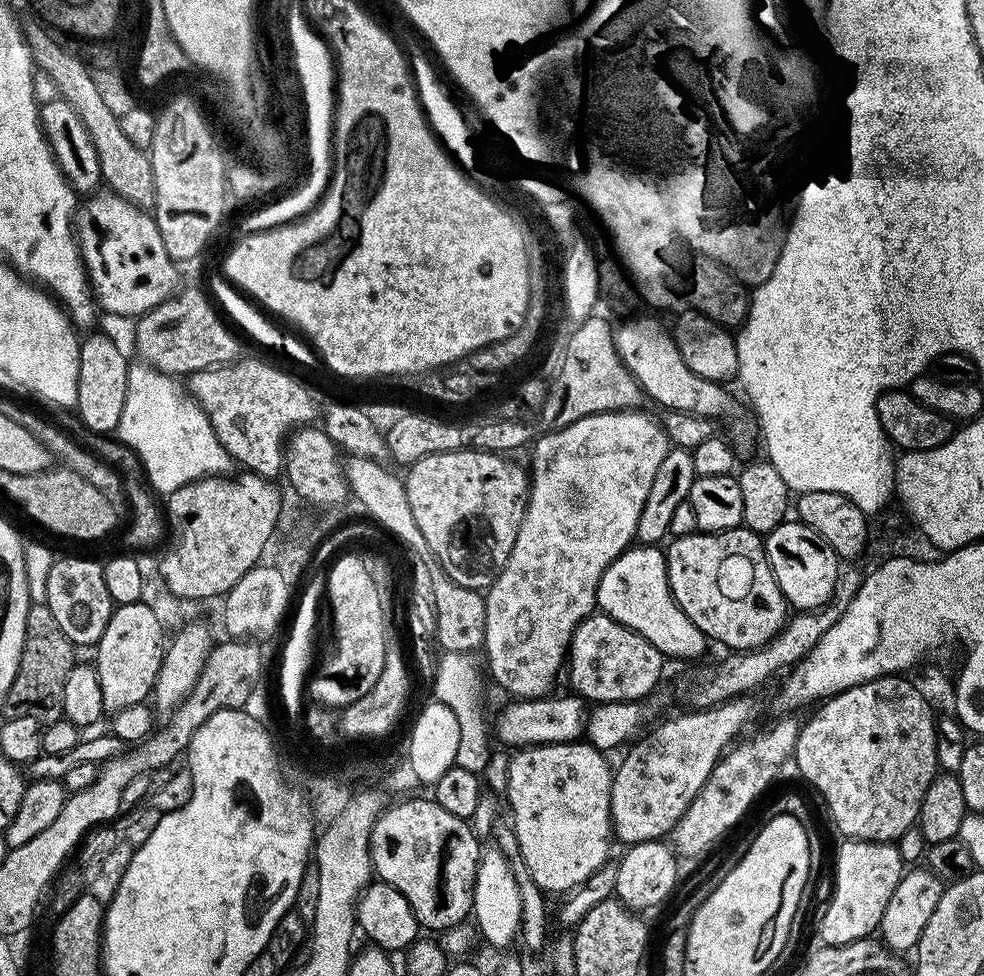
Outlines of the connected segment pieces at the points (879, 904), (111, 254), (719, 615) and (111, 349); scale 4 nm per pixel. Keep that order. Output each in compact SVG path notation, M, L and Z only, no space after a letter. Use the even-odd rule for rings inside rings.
M845 839L844 845L836 852L836 885L832 888L832 901L824 908L824 917L820 920L820 944L830 948L840 948L855 940L867 940L879 929L886 902L898 886L901 876L906 871L904 859L895 843L879 844L865 840Z
M92 194L87 197L88 200L79 205L74 215L74 231L75 238L80 248L80 256L84 260L84 271L88 274L88 283L91 287L93 297L98 305L101 313L109 312L112 316L132 316L131 318L139 318L145 312L149 312L154 306L158 306L164 300L169 300L177 291L176 285L176 268L177 261L170 258L170 254L166 254L166 245L162 243L162 234L158 230L155 219L145 209L136 208L130 202L126 202L122 197L115 194L107 194L108 196L100 196L101 194Z
M743 526L725 532L697 530L689 536L675 537L671 543L666 548L670 590L686 618L702 630L705 638L717 640L728 650L739 654L766 646L766 642L783 630L790 615L790 605L770 570L770 562L764 553L764 541L759 534Z
M93 331L93 336L85 335L80 342L80 353L78 354L78 398L76 399L75 411L80 412L80 420L87 431L101 434L112 434L119 429L122 406L126 406L126 386L128 385L128 370L130 360L124 357L124 352L102 333Z

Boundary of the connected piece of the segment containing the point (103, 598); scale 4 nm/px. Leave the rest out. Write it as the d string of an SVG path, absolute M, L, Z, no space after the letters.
M64 556L61 560L60 557L53 559L50 574L46 578L44 603L48 605L50 614L54 614L58 626L62 626L62 634L66 634L66 638L70 638L72 645L88 644L88 646L94 646L97 644L106 630L106 622L110 622L114 607L110 598L110 590L106 590L106 574L103 563L99 559L97 561L91 560L88 556Z

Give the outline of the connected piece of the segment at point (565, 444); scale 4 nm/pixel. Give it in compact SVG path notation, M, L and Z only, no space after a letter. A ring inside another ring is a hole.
M633 410L630 412L603 412L582 418L565 428L548 430L545 436L533 443L532 468L530 464L530 487L528 490L528 505L526 514L522 518L522 526L518 530L518 538L514 541L514 550L510 550L510 558L484 596L486 606L486 634L484 635L483 651L488 652L486 656L486 668L492 676L516 698L534 700L541 696L547 696L553 691L556 684L556 675L561 675L568 659L568 647L572 645L572 635L587 616L597 611L598 605L596 595L598 594L598 582L602 574L622 553L636 540L638 520L642 518L642 508L646 506L646 498L650 495L650 486L654 483L654 474L658 474L658 466L662 466L662 458L666 458L670 441L664 433L663 423L652 416L647 416L644 410Z

